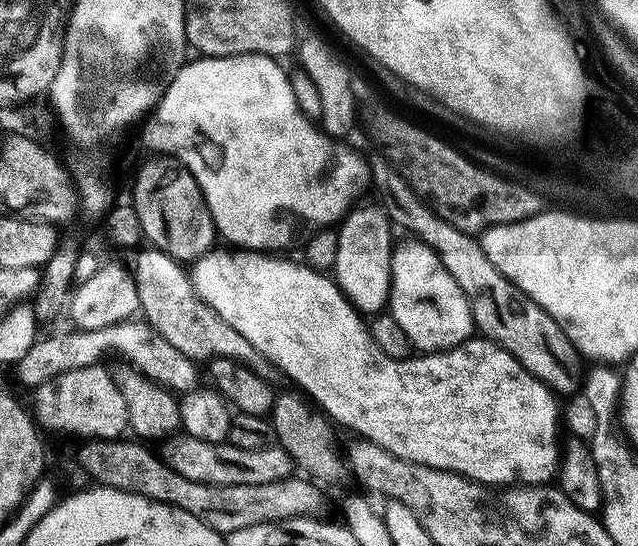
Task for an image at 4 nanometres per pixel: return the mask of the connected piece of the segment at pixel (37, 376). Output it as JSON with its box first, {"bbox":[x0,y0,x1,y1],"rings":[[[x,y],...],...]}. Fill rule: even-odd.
{"bbox":[16,320,195,391],"rings":[[[141,320],[121,321],[112,327],[100,327],[99,329],[71,328],[69,332],[54,333],[51,337],[44,338],[43,336],[35,340],[28,355],[24,355],[16,363],[20,384],[37,387],[46,381],[54,380],[64,371],[76,371],[80,367],[97,365],[103,360],[102,356],[111,350],[120,353],[125,362],[140,370],[149,381],[156,381],[165,389],[186,391],[195,384],[195,362],[190,361],[180,351],[176,351],[176,348],[172,347],[167,339],[162,338],[160,334],[152,330],[150,325]]]}

